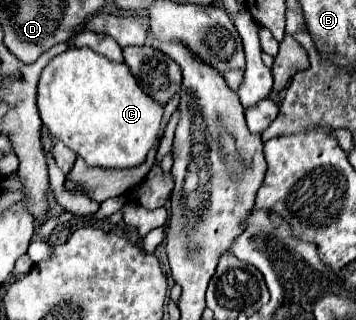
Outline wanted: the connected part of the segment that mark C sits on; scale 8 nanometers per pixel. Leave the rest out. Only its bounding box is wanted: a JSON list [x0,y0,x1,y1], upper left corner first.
[38,47,164,169]

